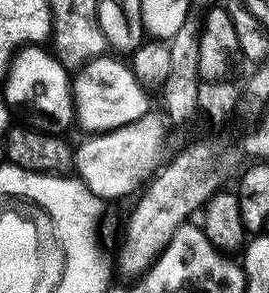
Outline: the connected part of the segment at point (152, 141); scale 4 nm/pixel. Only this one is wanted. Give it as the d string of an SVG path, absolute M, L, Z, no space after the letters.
M149 112L134 124L126 124L105 134L92 134L74 150L74 170L94 196L111 200L124 198L137 190L153 175L152 165L160 158L164 148L164 122L159 113Z

